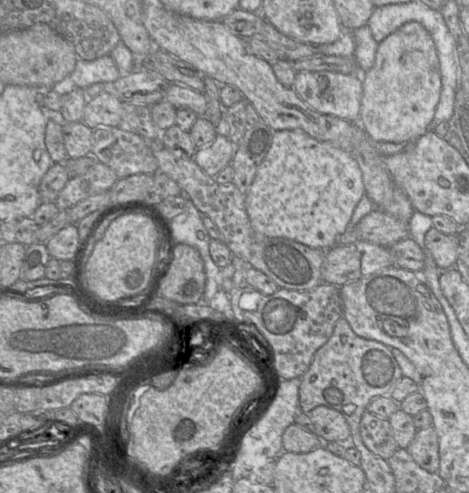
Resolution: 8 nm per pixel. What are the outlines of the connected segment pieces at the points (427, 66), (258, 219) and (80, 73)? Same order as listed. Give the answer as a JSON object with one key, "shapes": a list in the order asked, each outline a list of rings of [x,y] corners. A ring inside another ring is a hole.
{"shapes":[[[[407,22],[379,42],[374,65],[362,72],[362,98],[359,124],[375,142],[415,142],[427,132],[441,92],[440,63],[430,33],[418,22]]],[[[280,130],[274,131],[270,148],[256,170],[245,195],[245,209],[252,228],[259,234],[328,250],[350,226],[354,210],[364,194],[362,171],[350,153],[329,142],[318,141],[301,130]]],[[[110,55],[94,60],[78,59],[72,73],[63,85],[75,85],[84,89],[94,83],[112,84],[120,77],[117,66]]]]}

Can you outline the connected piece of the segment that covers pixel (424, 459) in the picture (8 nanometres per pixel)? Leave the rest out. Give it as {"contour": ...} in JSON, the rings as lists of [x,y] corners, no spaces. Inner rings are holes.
{"contour":[[[433,426],[417,430],[406,450],[421,468],[430,473],[438,473],[439,437]]]}

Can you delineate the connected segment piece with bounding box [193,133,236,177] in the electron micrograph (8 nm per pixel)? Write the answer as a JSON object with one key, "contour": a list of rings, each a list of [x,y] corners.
{"contour":[[[217,133],[212,143],[196,150],[193,160],[207,175],[215,177],[231,164],[235,149],[227,136]]]}

